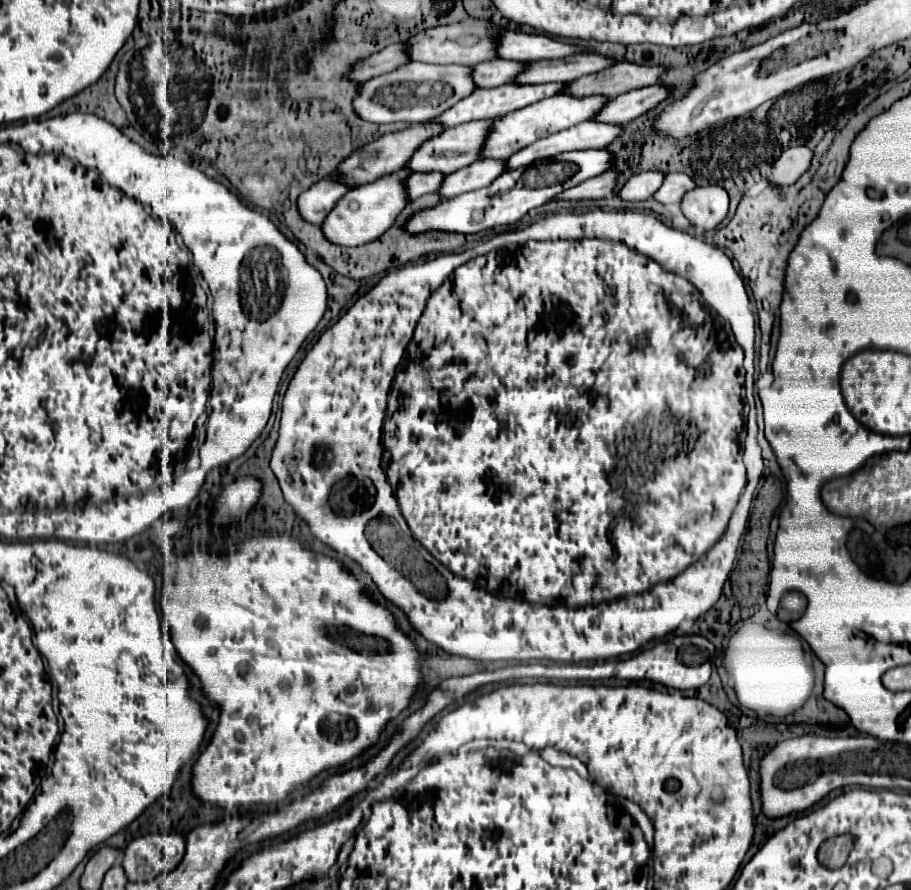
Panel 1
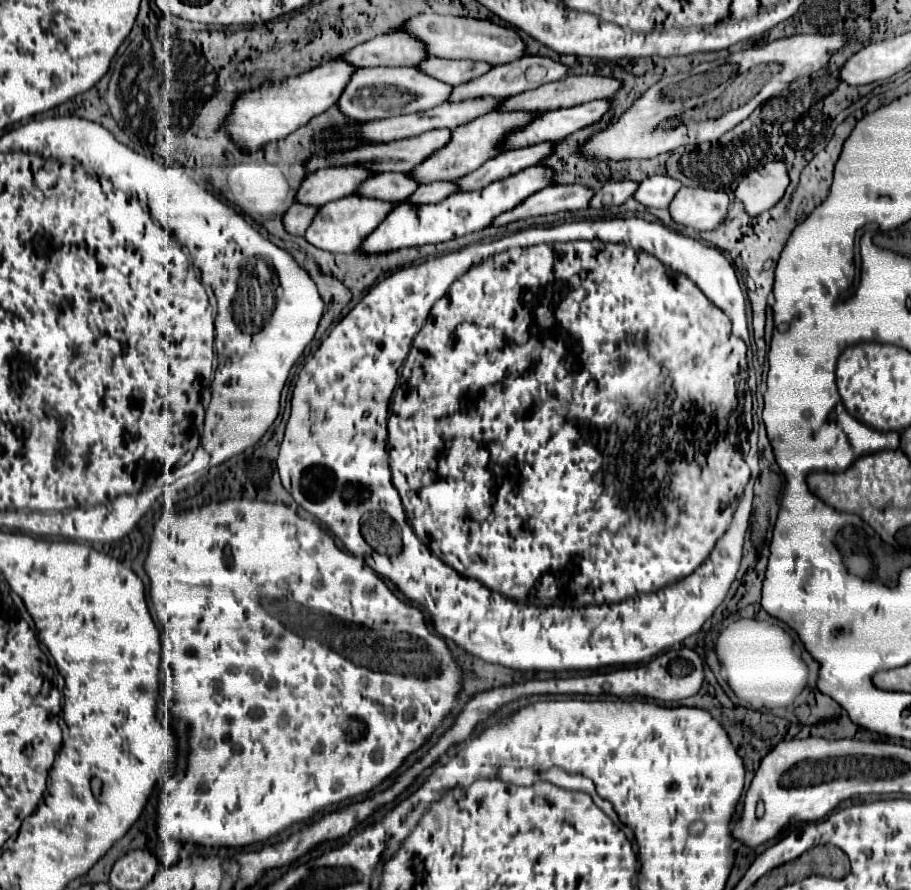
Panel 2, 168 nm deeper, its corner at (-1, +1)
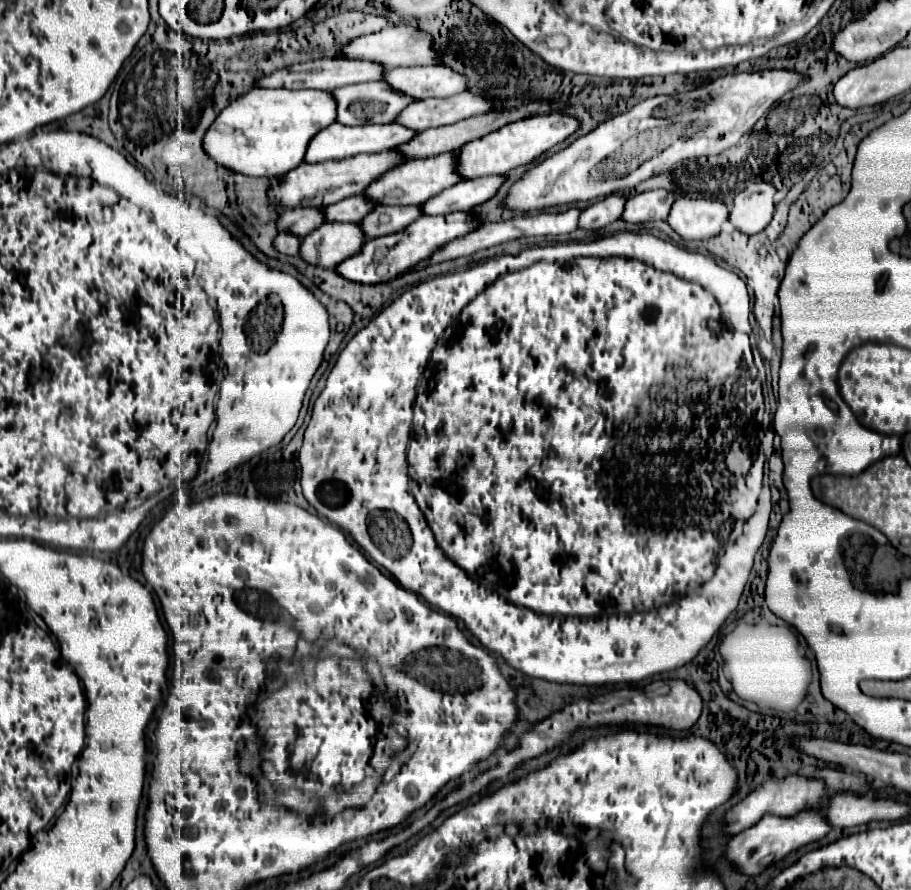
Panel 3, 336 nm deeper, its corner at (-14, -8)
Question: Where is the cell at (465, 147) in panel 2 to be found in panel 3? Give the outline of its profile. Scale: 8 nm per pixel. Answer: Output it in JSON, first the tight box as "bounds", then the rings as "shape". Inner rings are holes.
{"bounds":[364,152,462,206],"shape":[[[456,152],[440,154],[440,156],[432,156],[432,158],[424,158],[424,160],[402,162],[400,166],[394,166],[388,172],[384,172],[380,178],[376,178],[364,190],[364,196],[368,198],[368,202],[380,204],[380,206],[410,206],[410,204],[426,202],[426,198],[432,198],[432,196],[440,194],[444,188],[454,186],[456,182],[462,180],[456,174],[454,158],[456,158]]]}

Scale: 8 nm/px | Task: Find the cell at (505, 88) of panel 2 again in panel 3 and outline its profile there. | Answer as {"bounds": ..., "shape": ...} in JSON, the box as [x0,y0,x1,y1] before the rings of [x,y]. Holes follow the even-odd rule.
{"bounds":[394,92,492,132],"shape":[[[462,92],[448,98],[426,98],[412,102],[396,116],[394,122],[414,132],[424,132],[434,126],[446,126],[476,114],[486,114],[490,110],[492,102],[488,102],[488,98],[476,98]]]}

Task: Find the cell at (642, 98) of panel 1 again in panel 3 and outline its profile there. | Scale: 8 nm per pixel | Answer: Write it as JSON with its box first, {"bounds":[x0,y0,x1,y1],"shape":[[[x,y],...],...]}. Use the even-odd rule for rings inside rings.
{"bounds":[456,112,578,180],"shape":[[[558,112],[510,122],[506,126],[462,146],[456,156],[456,172],[464,180],[490,176],[490,174],[506,174],[508,170],[512,170],[516,166],[530,164],[540,154],[548,152],[552,146],[564,142],[576,128],[578,128],[578,122],[574,118],[570,118],[566,114],[558,114]]]}

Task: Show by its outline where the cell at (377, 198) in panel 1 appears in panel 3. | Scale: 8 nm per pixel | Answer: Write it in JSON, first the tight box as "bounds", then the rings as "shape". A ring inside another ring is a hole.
{"bounds":[300,222,366,268],"shape":[[[326,222],[302,238],[300,258],[312,266],[334,268],[366,242],[358,224]]]}

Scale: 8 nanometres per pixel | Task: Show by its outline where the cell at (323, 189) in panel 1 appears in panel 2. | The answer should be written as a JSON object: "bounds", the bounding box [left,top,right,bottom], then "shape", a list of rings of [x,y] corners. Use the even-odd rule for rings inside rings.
{"bounds":[283,201,319,237],"shape":[[[295,201],[295,203],[287,209],[287,213],[285,213],[285,217],[283,217],[283,223],[285,223],[285,227],[287,227],[293,235],[303,237],[305,231],[307,231],[307,227],[311,225],[311,221],[313,221],[315,215],[317,215],[317,209],[319,209],[317,205],[305,205],[305,203]]]}

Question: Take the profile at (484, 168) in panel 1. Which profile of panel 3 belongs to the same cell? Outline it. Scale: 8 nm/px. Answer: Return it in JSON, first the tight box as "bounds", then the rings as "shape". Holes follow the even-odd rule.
{"bounds":[360,206,420,238],"shape":[[[376,206],[360,220],[360,230],[366,238],[378,238],[404,230],[410,222],[420,218],[418,206]]]}

